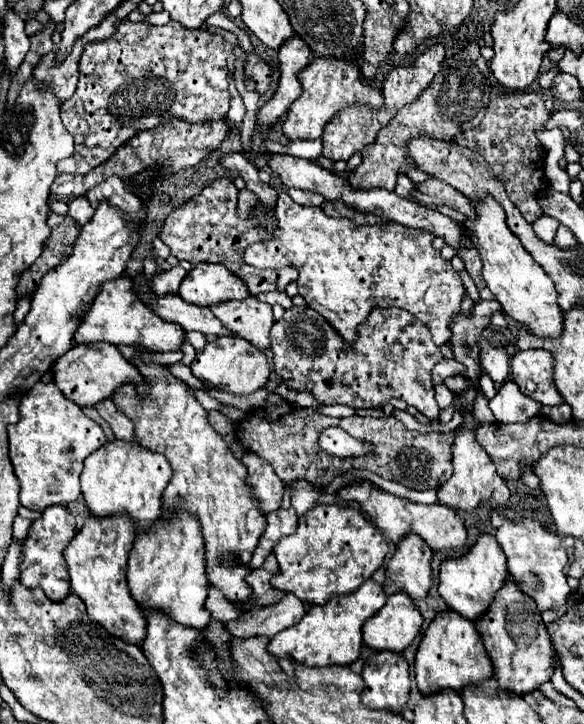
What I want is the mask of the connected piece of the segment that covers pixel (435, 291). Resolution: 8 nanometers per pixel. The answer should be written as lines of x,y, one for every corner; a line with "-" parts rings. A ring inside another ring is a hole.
279,192
275,204
277,216
277,230
269,242
253,242
245,248
245,262
255,268
281,268
293,266
299,272
297,286
299,294
305,298
307,306
321,312
335,330
345,340
355,340
357,326
367,320
373,306
399,306
417,320
421,320
433,334
433,342
437,346
449,342
451,338
451,324
457,314
461,314
461,298
467,294
461,276
445,262
439,252
431,246
433,238
431,232
417,232
413,228
399,226
395,222
387,224
365,224
357,226
349,218
331,218
317,206
301,206
291,200
287,192

